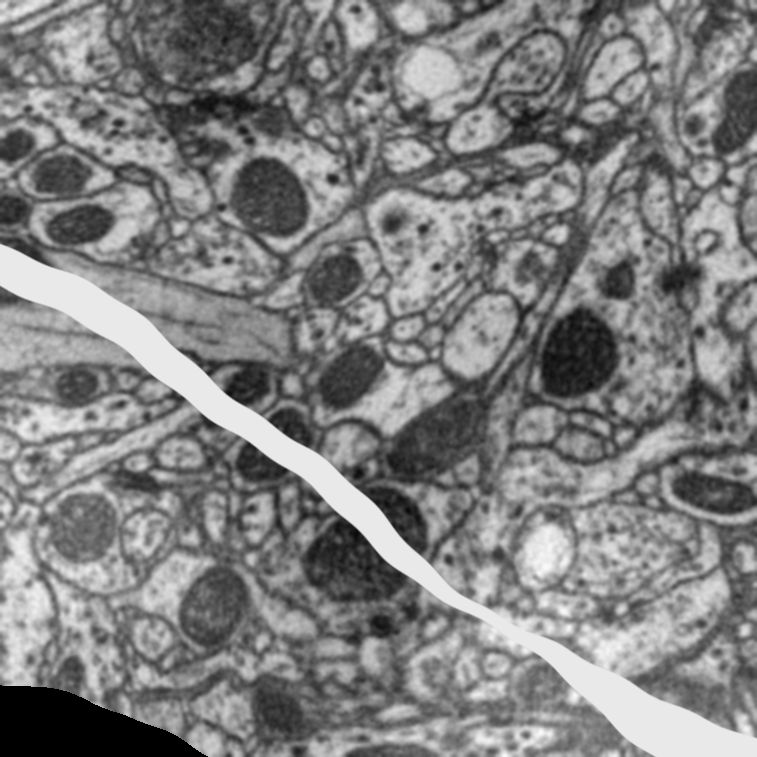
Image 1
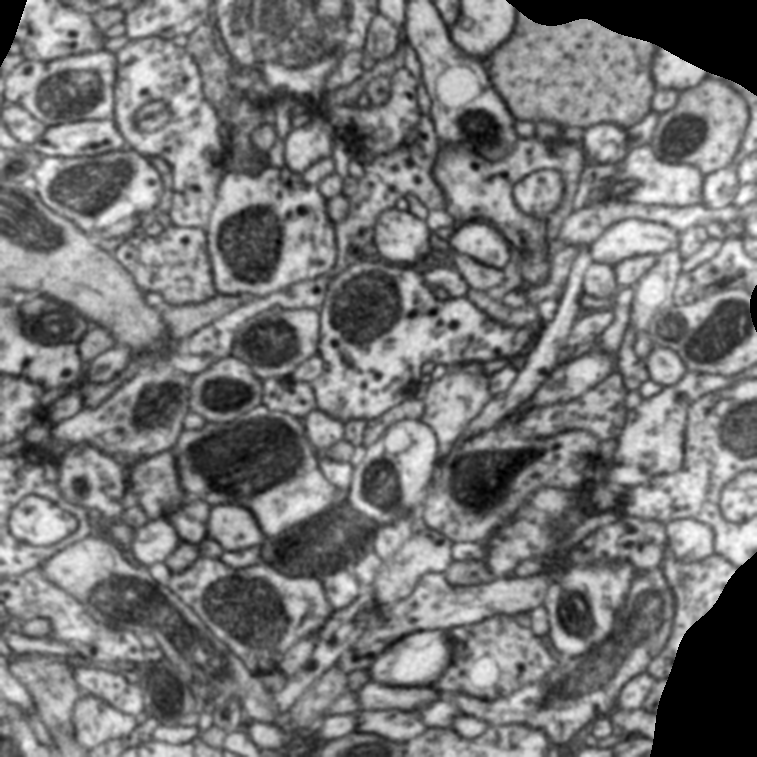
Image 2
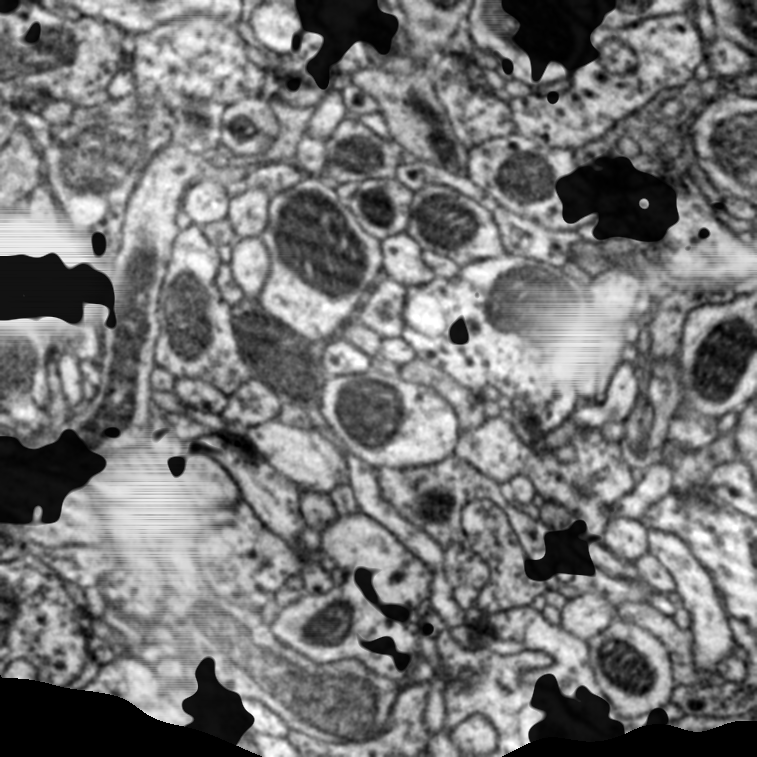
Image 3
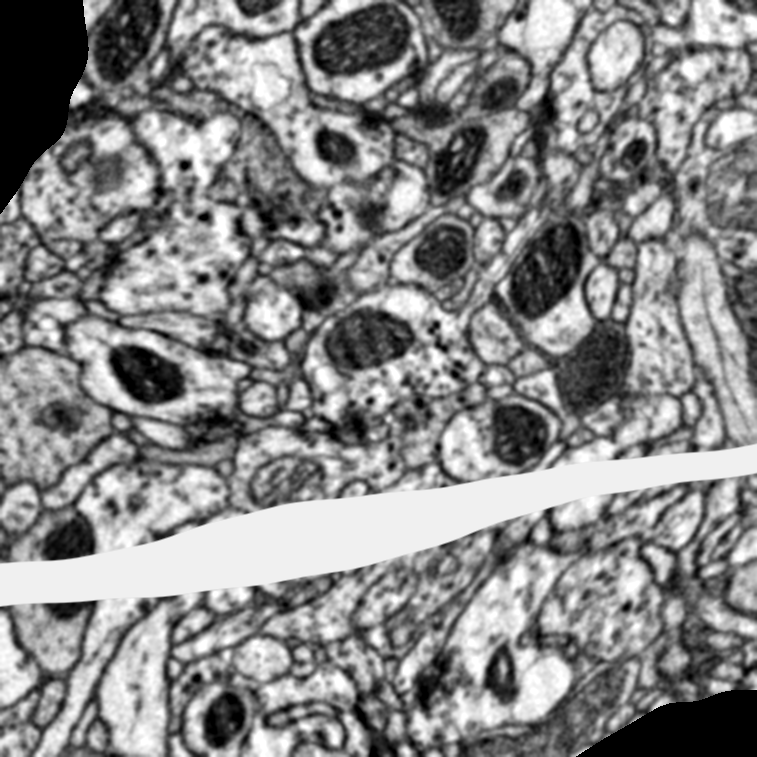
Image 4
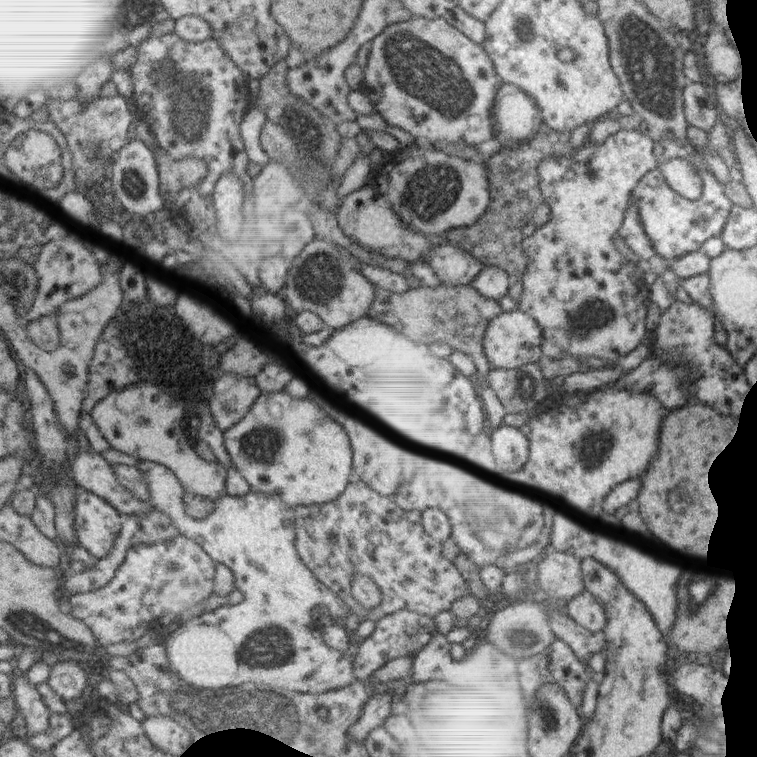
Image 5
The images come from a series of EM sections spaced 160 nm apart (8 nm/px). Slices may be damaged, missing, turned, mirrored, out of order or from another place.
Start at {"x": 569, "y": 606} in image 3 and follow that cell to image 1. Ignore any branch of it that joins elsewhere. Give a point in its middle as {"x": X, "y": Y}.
{"x": 707, "y": 172}

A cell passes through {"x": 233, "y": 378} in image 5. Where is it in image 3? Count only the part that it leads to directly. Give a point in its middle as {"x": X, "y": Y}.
{"x": 343, "y": 357}

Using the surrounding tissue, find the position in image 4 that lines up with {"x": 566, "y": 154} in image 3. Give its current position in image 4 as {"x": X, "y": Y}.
{"x": 321, "y": 178}

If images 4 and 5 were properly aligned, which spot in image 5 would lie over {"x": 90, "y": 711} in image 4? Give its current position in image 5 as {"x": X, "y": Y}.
{"x": 672, "y": 691}

